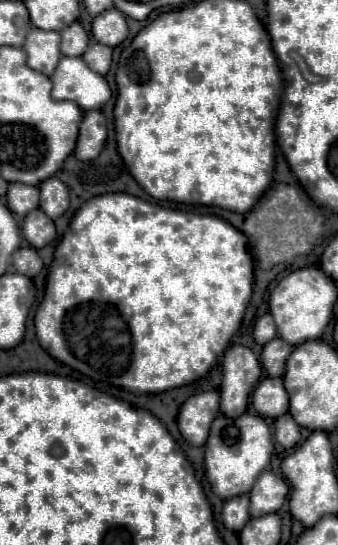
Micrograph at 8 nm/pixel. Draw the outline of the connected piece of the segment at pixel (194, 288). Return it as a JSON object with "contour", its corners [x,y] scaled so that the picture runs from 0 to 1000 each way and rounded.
{"contour":[[[311,354],[263,365],[210,402],[204,428],[186,431],[163,457],[157,486],[139,508],[133,545],[104,574],[104,607],[121,637],[163,655],[169,662],[204,670],[210,677],[234,677],[240,684],[263,688],[281,699],[317,699],[328,706],[364,710],[399,725],[417,721],[482,721],[518,710],[559,706],[565,699],[583,699],[607,692],[624,673],[648,662],[666,637],[678,635],[695,607],[707,604],[725,567],[743,552],[743,527],[751,519],[751,479],[734,440],[707,420],[695,420],[666,402],[618,393],[583,389],[547,389],[506,382],[488,382],[470,374],[423,369],[411,361],[376,358],[376,354]]]}

